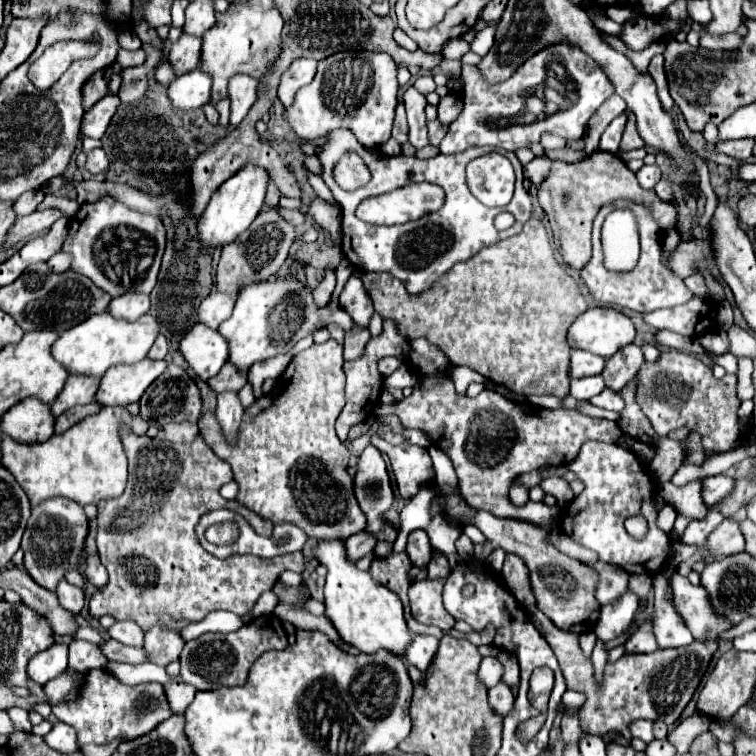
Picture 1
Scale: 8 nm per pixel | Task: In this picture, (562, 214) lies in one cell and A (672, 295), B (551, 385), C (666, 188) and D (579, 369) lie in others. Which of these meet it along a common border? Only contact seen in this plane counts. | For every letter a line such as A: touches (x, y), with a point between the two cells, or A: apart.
A: touches (610, 203)
B: touches (557, 254)
C: touches (659, 196)
D: apart

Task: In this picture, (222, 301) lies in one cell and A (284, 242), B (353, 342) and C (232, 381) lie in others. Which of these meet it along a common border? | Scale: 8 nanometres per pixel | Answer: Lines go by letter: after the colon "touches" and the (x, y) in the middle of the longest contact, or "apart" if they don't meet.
A: touches (224, 292)
B: apart
C: apart

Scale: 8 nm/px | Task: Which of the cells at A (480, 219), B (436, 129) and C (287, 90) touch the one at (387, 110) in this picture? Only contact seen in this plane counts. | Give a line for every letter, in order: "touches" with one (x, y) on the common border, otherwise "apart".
A: touches (354, 136)
B: apart
C: touches (304, 85)

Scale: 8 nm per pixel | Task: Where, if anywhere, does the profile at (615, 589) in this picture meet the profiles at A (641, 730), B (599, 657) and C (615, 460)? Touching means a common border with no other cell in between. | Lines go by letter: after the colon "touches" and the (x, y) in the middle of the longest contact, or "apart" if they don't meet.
A: apart
B: apart
C: touches (614, 565)

